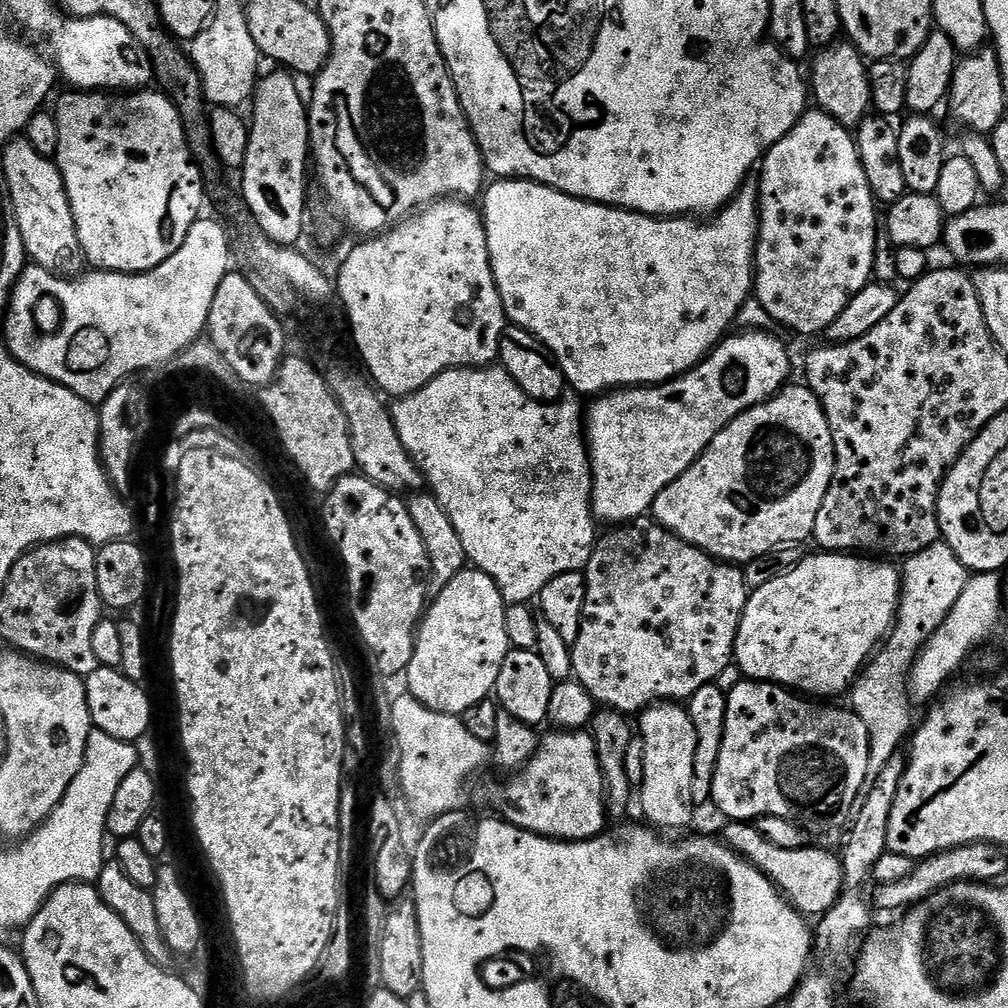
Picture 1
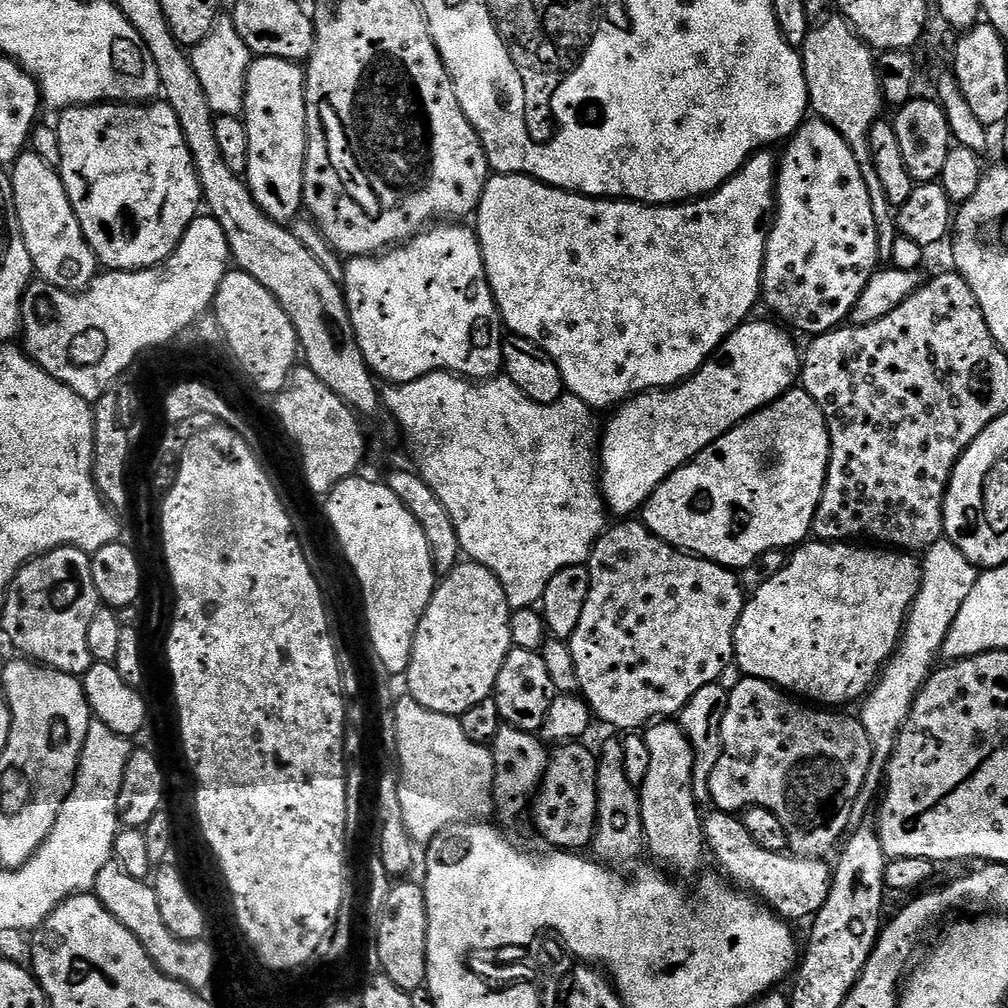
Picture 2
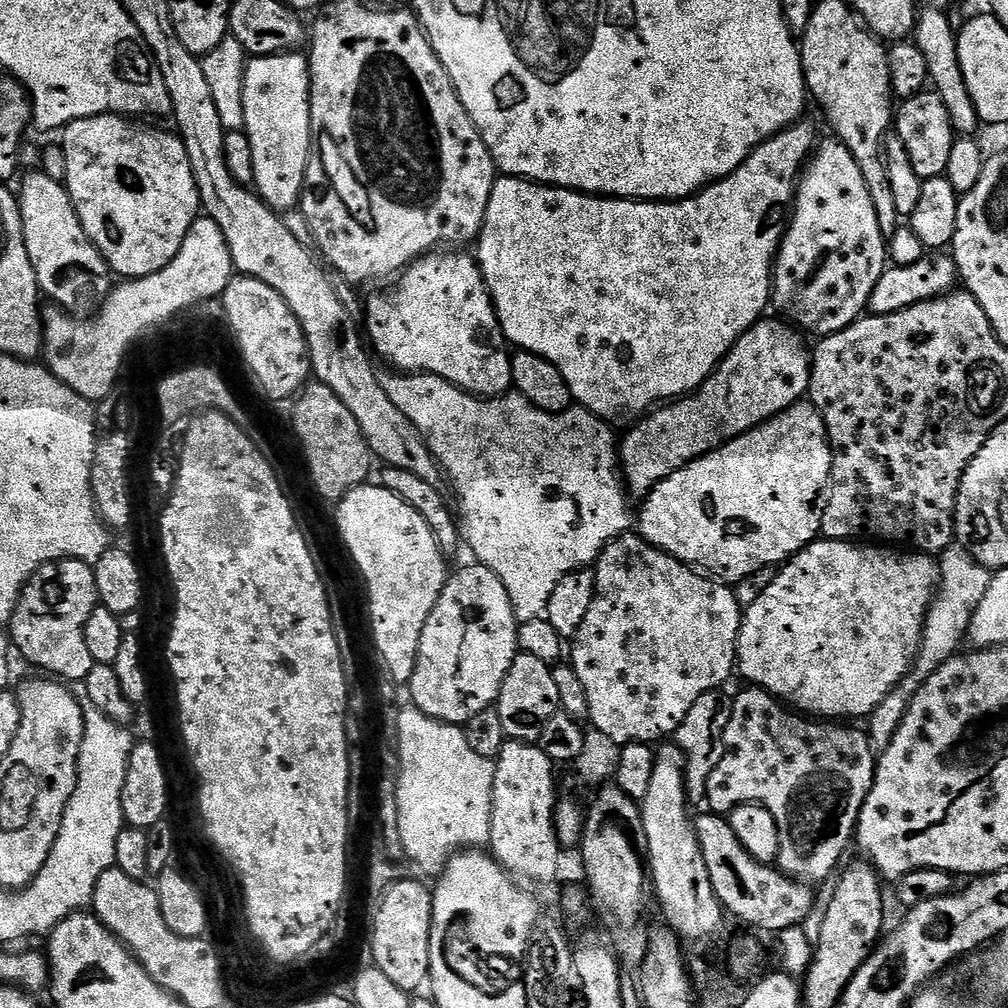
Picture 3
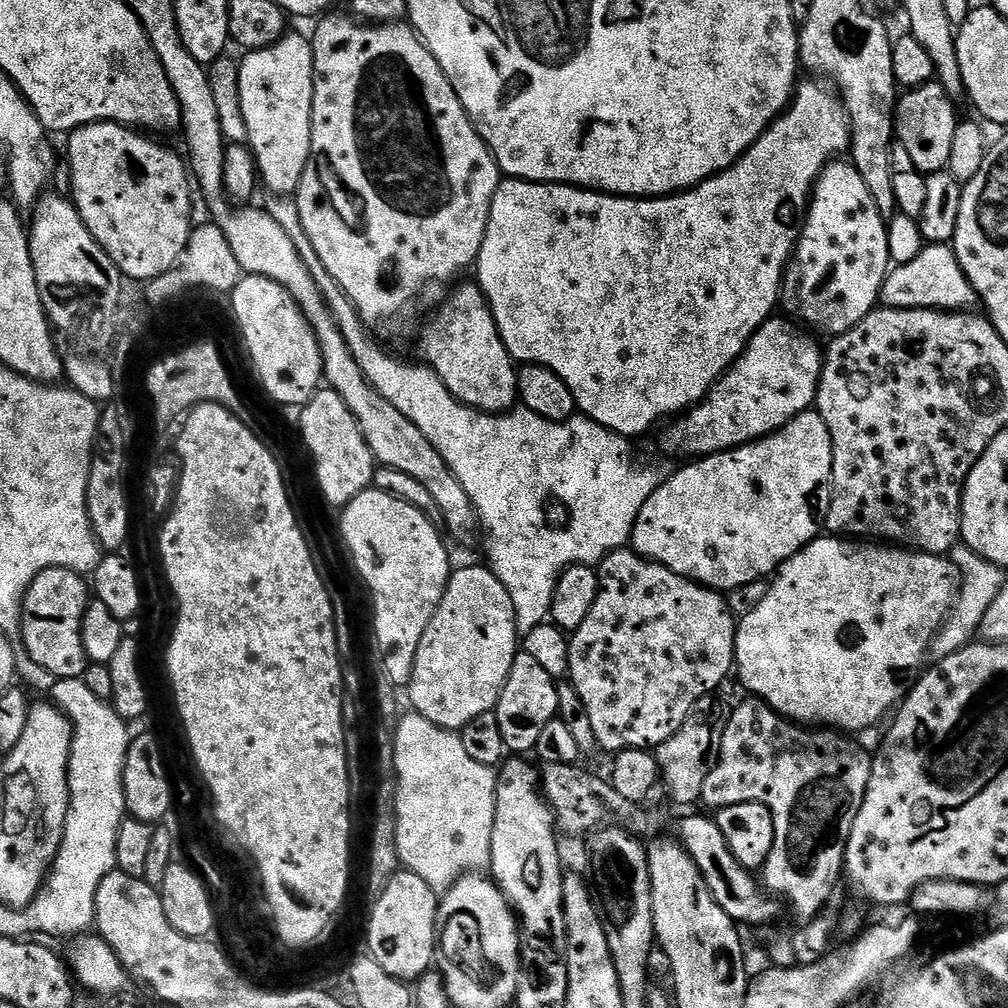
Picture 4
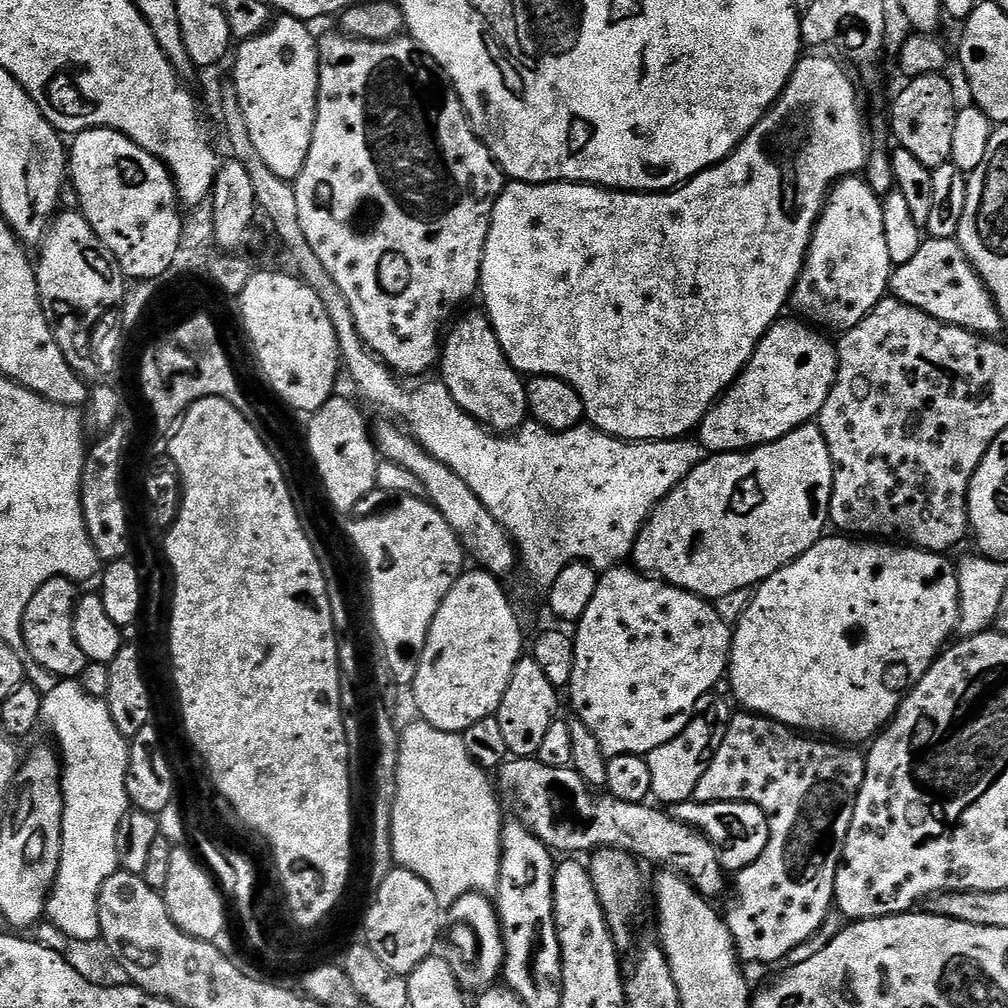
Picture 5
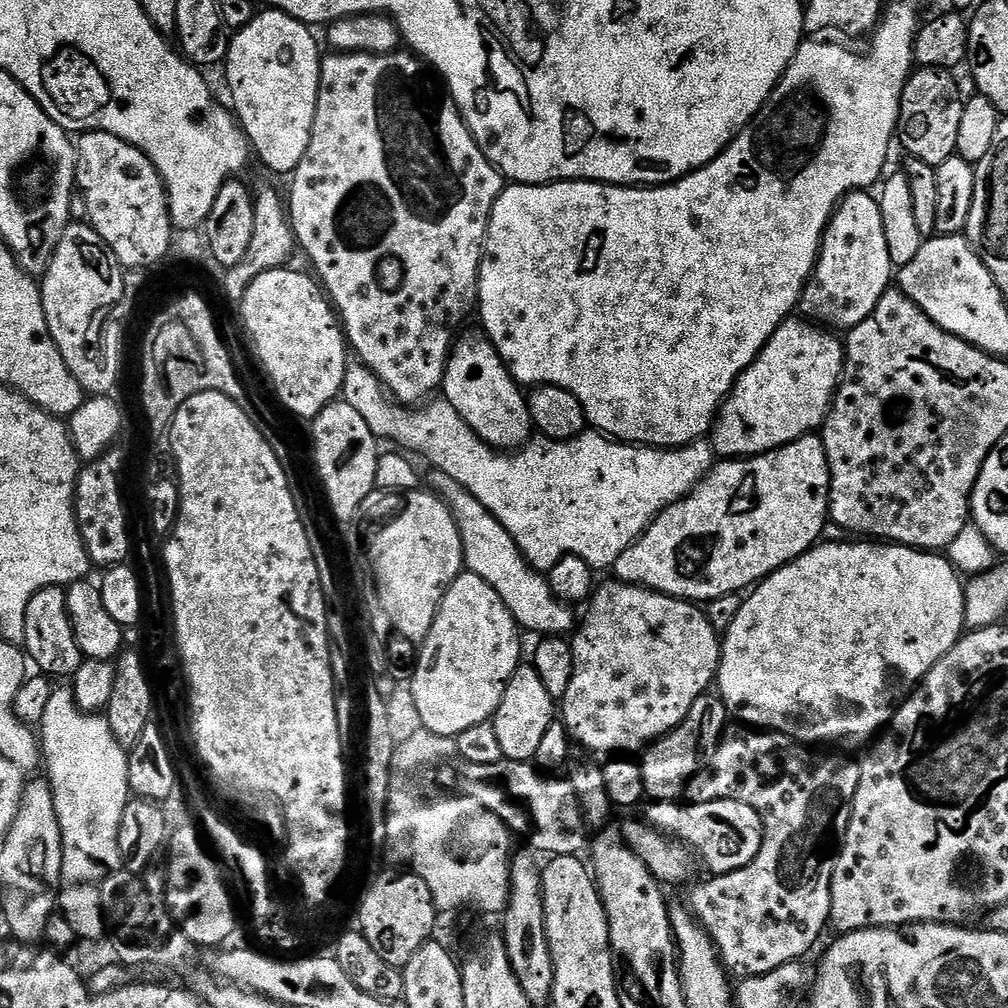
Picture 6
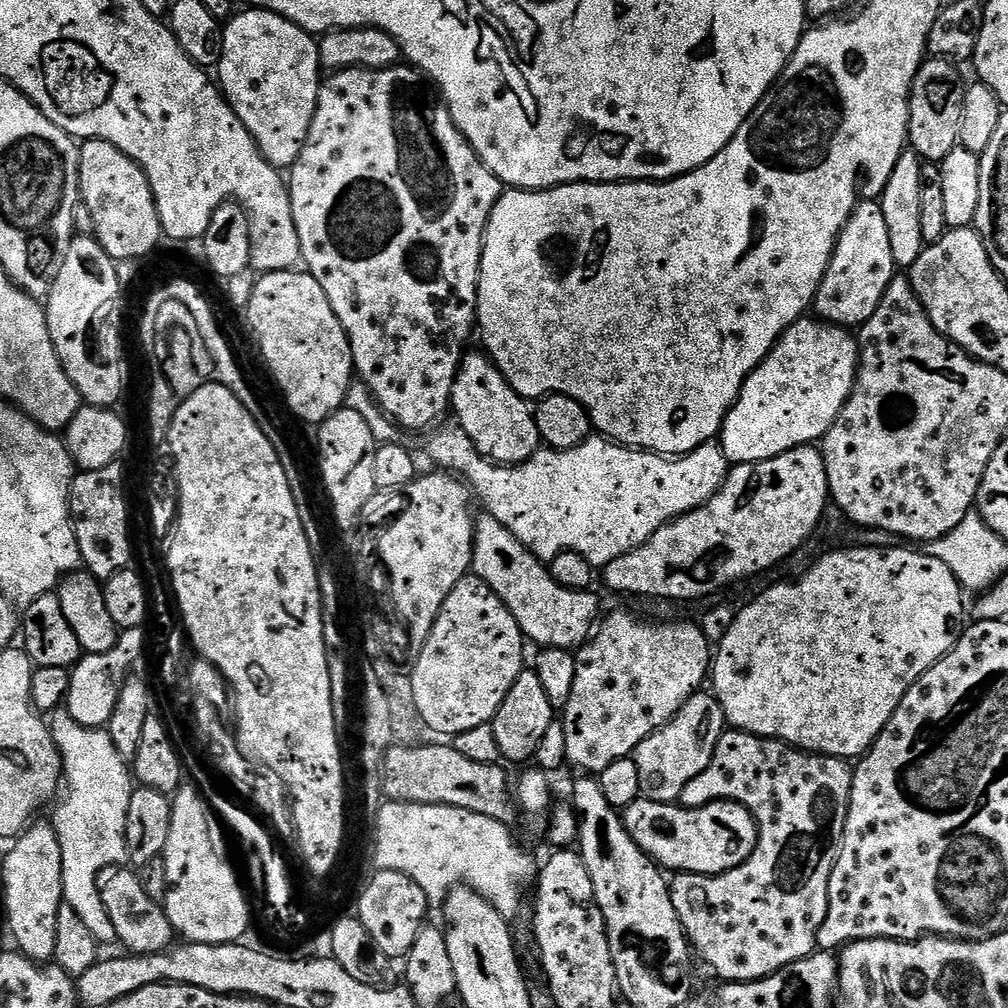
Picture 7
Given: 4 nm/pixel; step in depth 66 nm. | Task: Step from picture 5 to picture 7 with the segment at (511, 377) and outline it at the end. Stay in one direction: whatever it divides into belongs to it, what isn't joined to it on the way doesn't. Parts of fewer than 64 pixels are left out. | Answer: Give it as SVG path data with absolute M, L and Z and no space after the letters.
M469 351L460 363L460 373L454 378L450 408L455 423L466 430L470 442L474 442L487 460L496 464L521 464L542 446L533 405L515 392L496 368L492 357L483 351Z

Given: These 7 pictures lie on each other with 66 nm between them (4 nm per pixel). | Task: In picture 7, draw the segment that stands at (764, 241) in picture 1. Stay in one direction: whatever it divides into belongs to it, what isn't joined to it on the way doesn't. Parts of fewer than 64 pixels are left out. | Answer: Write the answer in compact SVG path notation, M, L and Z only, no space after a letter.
M861 200L840 232L826 274L816 291L815 315L829 324L864 324L870 318L870 314L878 310L878 302L882 302L882 294L886 294L886 286L890 286L897 272L894 254L890 254L886 214L882 214L876 200Z

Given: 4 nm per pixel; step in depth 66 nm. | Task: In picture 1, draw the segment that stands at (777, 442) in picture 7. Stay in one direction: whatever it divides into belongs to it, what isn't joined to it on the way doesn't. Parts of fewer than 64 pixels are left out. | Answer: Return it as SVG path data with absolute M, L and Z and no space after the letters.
M740 330L735 334L729 334L689 372L683 372L681 376L676 376L672 380L667 380L664 384L650 384L647 386L629 386L619 390L613 390L597 395L592 405L586 408L586 443L588 445L588 454L592 462L592 514L597 521L604 526L615 526L618 524L626 524L629 520L637 520L638 517L651 513L652 503L658 498L658 494L662 494L662 490L666 490L666 486L670 486L670 482L677 480L686 469L693 464L699 456L703 454L710 446L710 442L714 442L714 438L725 428L730 422L734 422L734 418L738 418L738 414L742 414L748 408L753 408L756 404L768 400L771 396L775 396L781 388L789 383L788 375L792 372L792 360L788 357L788 348L773 333L768 330Z

